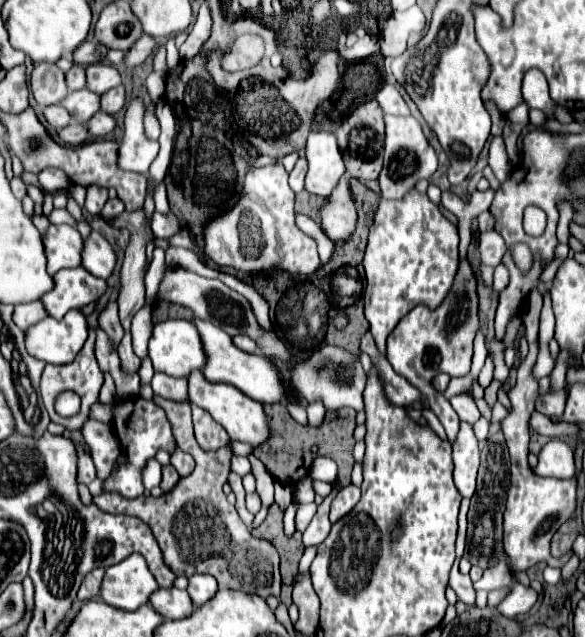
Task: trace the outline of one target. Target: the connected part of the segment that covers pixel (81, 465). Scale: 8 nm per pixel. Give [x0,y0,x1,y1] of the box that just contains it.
[76,444,96,484]

